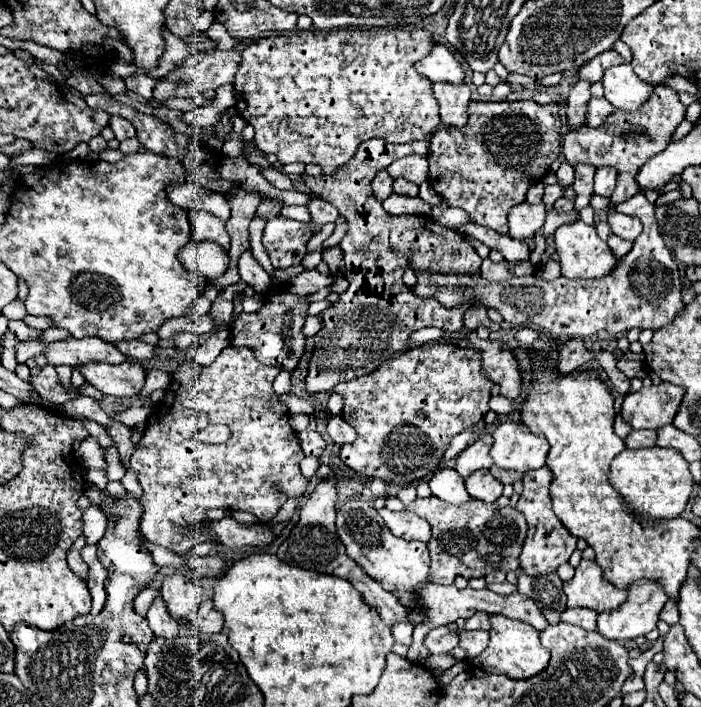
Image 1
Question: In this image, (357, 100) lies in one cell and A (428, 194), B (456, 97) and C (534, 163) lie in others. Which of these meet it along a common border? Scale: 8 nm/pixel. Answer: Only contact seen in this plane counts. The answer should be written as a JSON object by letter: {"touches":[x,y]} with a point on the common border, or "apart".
{"A":"apart","B":{"touches":[436,103]},"C":{"touches":[434,131]}}

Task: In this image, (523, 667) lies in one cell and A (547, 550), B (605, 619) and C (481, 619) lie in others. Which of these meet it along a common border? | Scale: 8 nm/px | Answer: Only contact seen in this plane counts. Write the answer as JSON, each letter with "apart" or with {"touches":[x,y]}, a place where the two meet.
{"A":"apart","B":"apart","C":{"touches":[490,622]}}

